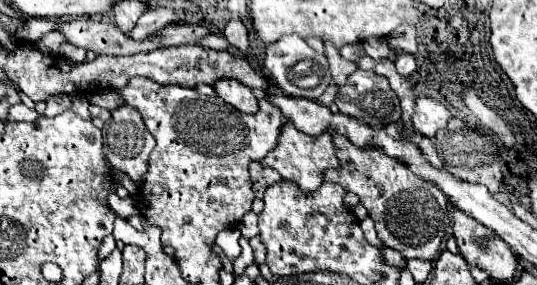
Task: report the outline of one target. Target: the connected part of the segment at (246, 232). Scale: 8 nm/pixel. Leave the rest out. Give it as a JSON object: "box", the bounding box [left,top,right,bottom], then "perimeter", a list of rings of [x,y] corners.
{"box":[239,211,259,239],"perimeter":[[[253,211],[243,215],[243,219],[239,223],[239,231],[241,231],[241,235],[245,239],[251,239],[251,237],[255,237],[259,233],[259,229],[257,229],[257,215]]]}

